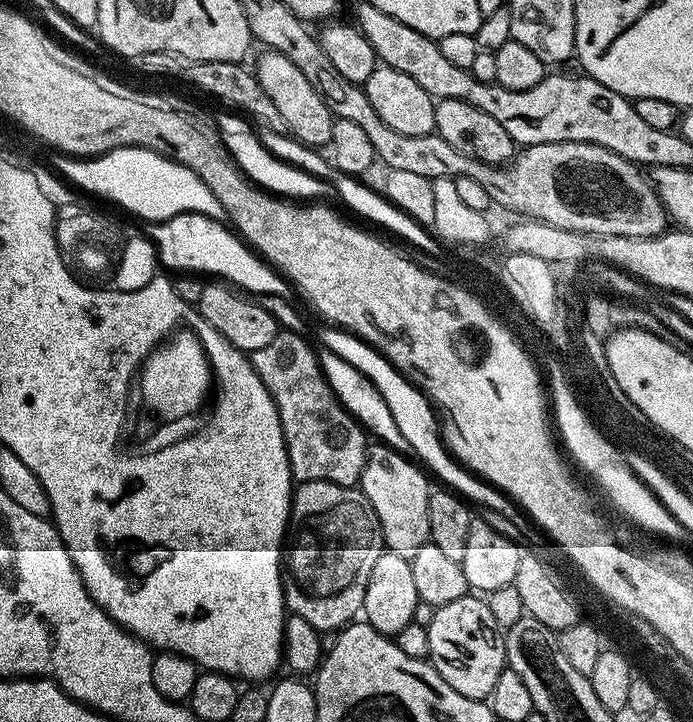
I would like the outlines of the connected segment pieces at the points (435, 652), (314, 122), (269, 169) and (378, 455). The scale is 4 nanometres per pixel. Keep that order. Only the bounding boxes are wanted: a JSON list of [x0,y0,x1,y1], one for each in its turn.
[[426,594,506,701],[254,50,334,150],[220,113,335,200],[359,446,430,558]]

